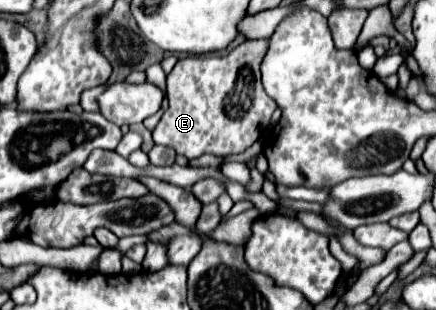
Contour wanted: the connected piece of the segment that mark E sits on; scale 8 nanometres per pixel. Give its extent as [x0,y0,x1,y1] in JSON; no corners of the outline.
[152,39,276,159]

